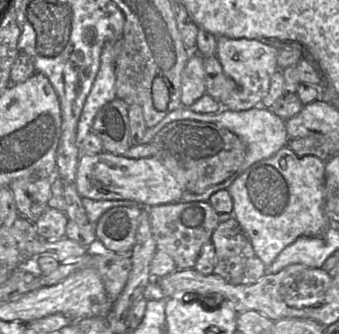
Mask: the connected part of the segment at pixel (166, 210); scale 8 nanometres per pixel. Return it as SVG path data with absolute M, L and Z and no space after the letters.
M178 201L148 208L151 231L157 250L163 250L173 260L176 270L194 269L203 245L211 242L219 222L219 214L209 202Z

